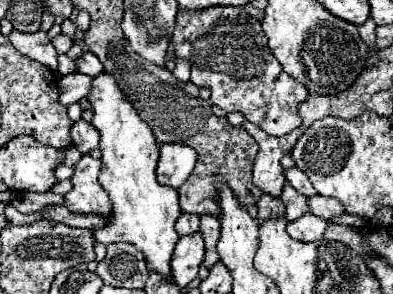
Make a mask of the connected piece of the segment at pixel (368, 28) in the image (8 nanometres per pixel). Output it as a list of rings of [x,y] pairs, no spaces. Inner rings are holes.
[[[368,18],[364,24],[360,24],[360,26],[358,26],[360,38],[362,38],[370,48],[374,48],[374,28],[376,28],[376,24],[374,24],[374,20],[372,20],[372,18]]]

